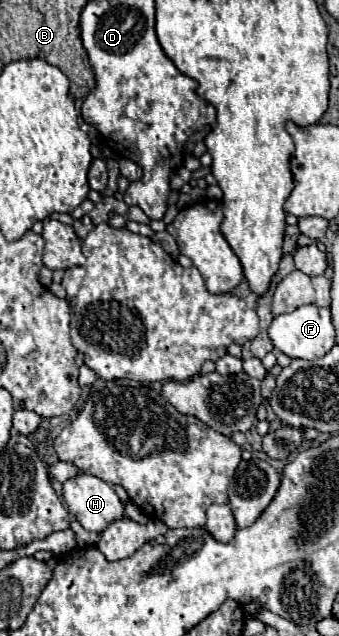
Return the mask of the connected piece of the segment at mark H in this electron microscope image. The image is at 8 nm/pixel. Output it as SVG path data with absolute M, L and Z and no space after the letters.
M93 475L67 479L63 483L63 497L69 511L87 531L101 533L109 523L125 517L125 507L113 487Z

